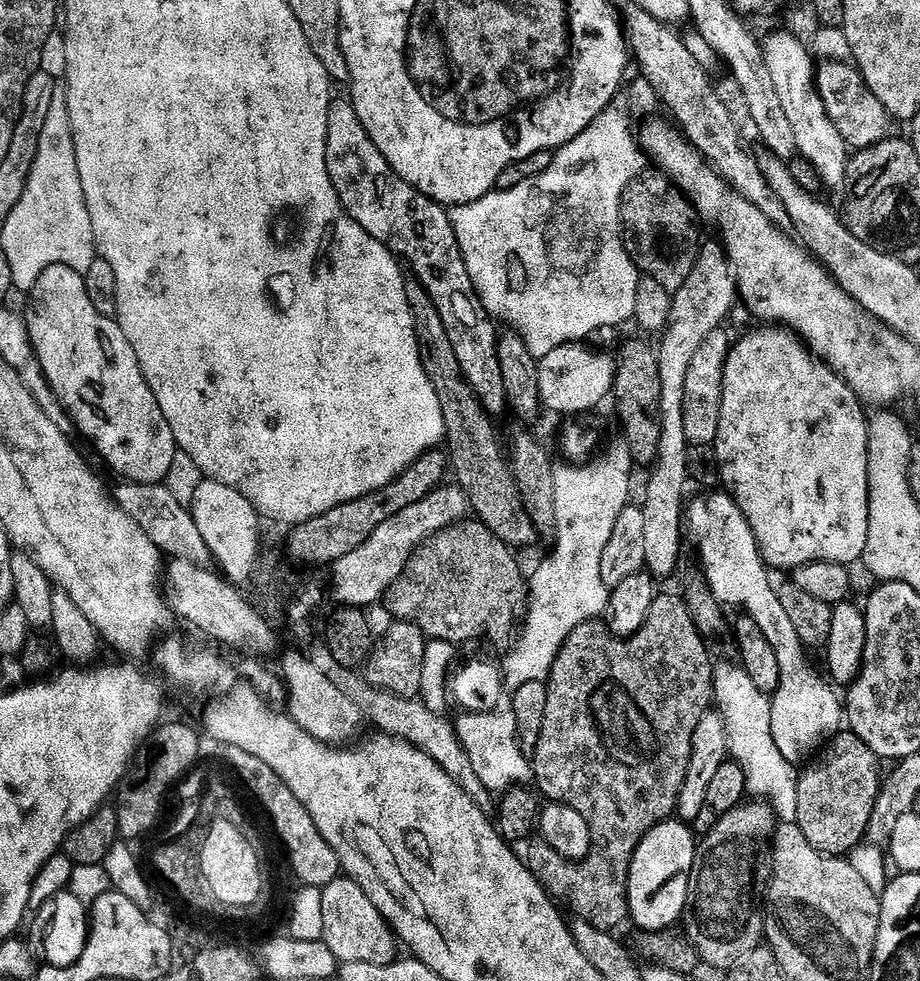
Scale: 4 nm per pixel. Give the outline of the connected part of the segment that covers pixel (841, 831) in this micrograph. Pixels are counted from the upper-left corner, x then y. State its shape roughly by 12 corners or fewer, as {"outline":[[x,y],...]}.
{"outline":[[841,730],[799,773],[794,823],[825,856],[865,839],[880,757]]}

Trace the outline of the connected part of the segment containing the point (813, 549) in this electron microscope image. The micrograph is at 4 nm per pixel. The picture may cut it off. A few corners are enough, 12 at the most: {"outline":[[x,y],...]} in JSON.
{"outline":[[795,332],[729,347],[720,479],[769,569],[852,566],[868,416]]}

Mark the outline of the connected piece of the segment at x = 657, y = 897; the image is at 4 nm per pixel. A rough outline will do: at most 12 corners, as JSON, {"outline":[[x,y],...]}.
{"outline":[[679,818],[630,862],[628,915],[645,933],[688,907],[698,847]]}

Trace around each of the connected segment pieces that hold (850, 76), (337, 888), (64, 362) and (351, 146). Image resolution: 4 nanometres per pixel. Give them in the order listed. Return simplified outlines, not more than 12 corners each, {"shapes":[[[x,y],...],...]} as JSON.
{"shapes":[[[825,59],[814,72],[824,113],[849,149],[889,135],[888,111],[860,69]],[[356,880],[321,889],[323,941],[339,963],[390,965],[397,941]],[[42,270],[32,350],[120,478],[164,484],[174,430],[83,275]],[[348,98],[326,170],[350,218],[430,294],[489,414],[498,329],[449,209],[393,172]]]}

